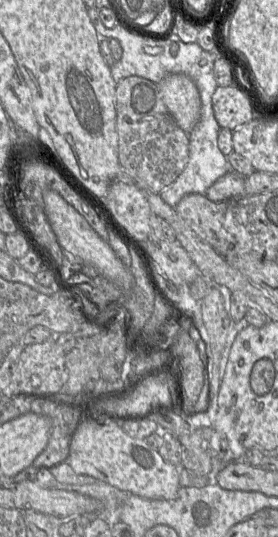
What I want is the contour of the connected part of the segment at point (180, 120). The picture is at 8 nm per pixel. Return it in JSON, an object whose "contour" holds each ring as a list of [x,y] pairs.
{"contour":[[[167,75],[158,83],[163,101],[179,127],[187,134],[201,116],[201,98],[194,81],[187,75]]]}

